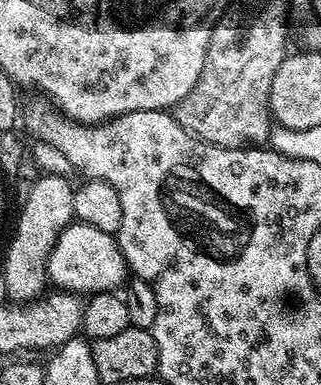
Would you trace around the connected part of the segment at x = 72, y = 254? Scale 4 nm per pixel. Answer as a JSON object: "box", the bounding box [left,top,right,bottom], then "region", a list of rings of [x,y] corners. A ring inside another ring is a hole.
{"box":[47,221,127,296],"region":[[[74,221],[67,229],[59,236],[59,240],[55,244],[55,248],[49,257],[47,267],[47,278],[50,283],[53,282],[58,291],[72,292],[77,296],[88,296],[98,294],[99,292],[114,292],[120,291],[126,285],[127,267],[125,257],[119,248],[116,237],[107,232],[99,232],[99,228],[91,228],[91,224],[83,224],[82,222]]]}

